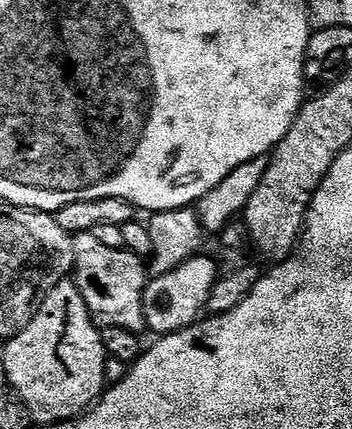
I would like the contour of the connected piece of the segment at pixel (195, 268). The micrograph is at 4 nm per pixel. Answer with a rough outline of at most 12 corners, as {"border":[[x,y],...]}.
{"border":[[197,256],[145,286],[144,325],[163,336],[195,324],[218,277]]}

